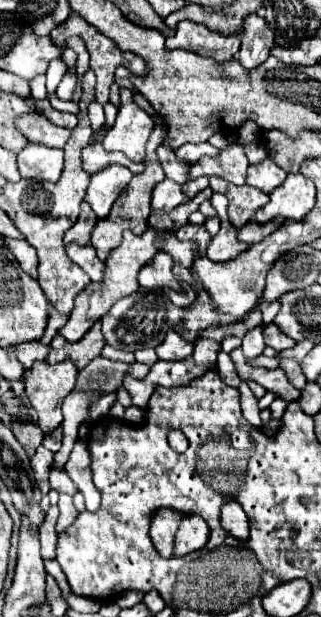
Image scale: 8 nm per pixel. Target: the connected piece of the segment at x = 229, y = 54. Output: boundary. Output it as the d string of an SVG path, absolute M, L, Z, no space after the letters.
M183 20L177 24L175 34L167 36L167 48L181 48L205 58L213 58L217 62L229 62L239 52L239 36L223 36L217 32L209 32L201 24Z

